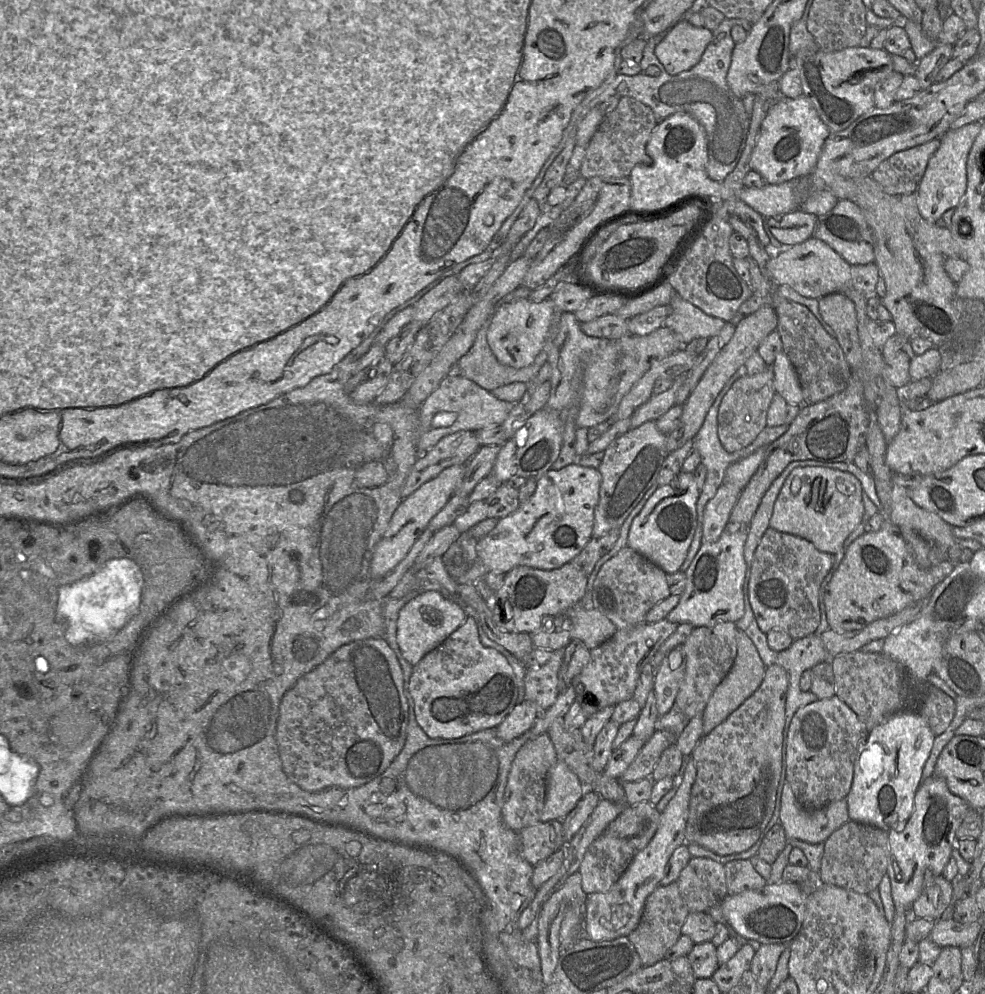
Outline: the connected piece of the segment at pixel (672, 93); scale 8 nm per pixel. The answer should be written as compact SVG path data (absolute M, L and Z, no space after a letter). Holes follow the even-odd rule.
M725 18L712 31L712 40L705 49L700 61L691 69L674 76L665 71L654 53L655 47L662 40L663 35L648 37L643 57L639 63L642 72L634 76L617 74L612 83L597 96L597 104L605 102L613 96L629 96L650 107L657 124L677 112L690 114L703 127L706 134L708 150L707 175L710 179L722 183L740 159L750 126L750 116L745 110L743 101L730 90L726 78L732 52L736 45L731 37L731 29L736 25L741 25L749 32L752 24L744 20ZM650 65L659 68L659 76L650 77L644 74L644 71Z

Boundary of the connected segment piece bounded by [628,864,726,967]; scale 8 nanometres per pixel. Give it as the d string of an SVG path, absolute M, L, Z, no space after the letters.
M686 865L678 880L657 886L649 895L637 928L628 936L636 948L642 966L650 967L667 958L667 953L679 939L681 928L690 913L708 913L726 896L725 879L719 871L705 866Z

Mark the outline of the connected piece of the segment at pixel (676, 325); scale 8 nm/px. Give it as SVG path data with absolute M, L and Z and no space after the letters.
M678 294L672 298L669 308L664 326L676 334L683 346L697 338L711 339L720 333L726 323L705 314Z

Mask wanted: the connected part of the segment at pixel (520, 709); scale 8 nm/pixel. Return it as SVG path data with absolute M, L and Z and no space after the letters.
M528 700L517 703L504 720L494 728L496 735L503 741L511 741L532 728L539 711L537 706Z

